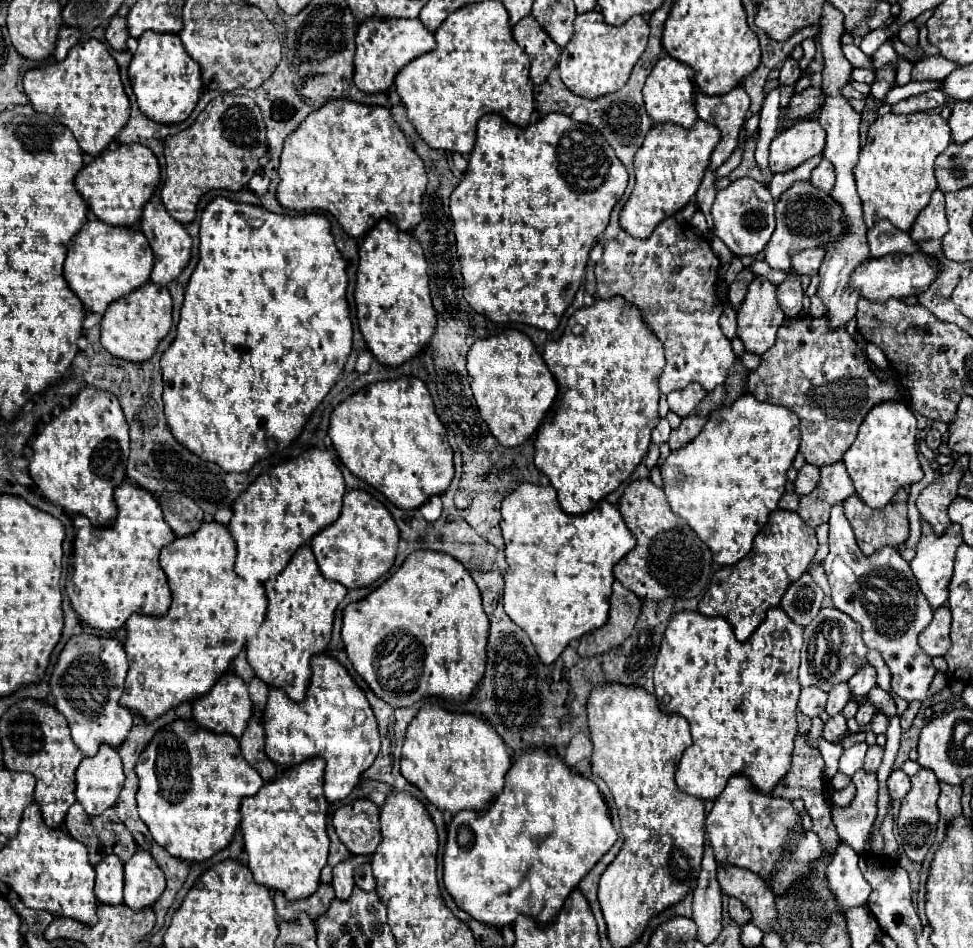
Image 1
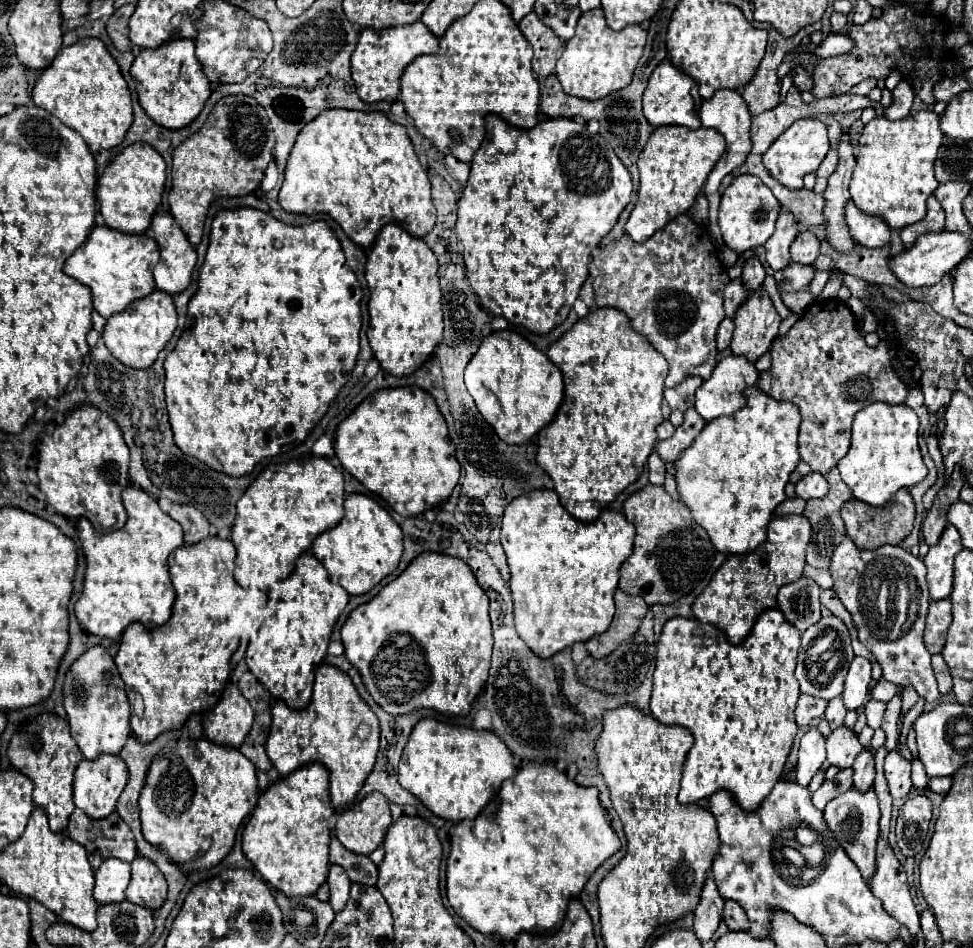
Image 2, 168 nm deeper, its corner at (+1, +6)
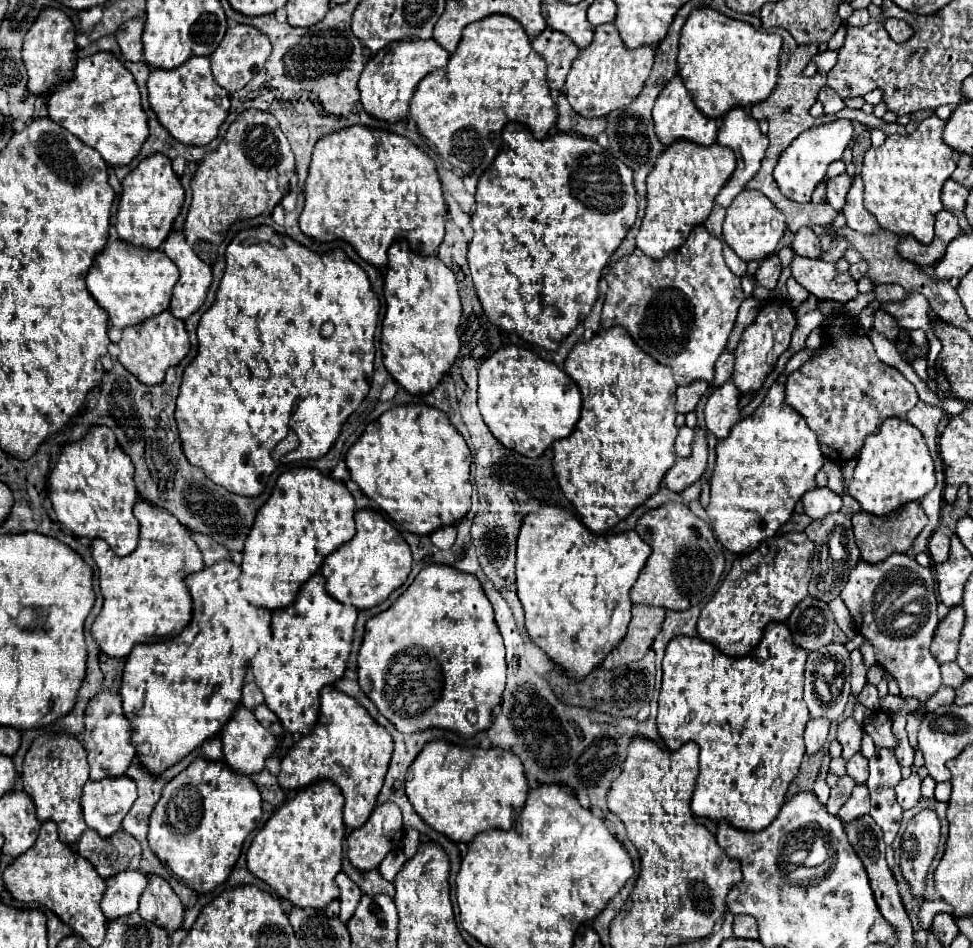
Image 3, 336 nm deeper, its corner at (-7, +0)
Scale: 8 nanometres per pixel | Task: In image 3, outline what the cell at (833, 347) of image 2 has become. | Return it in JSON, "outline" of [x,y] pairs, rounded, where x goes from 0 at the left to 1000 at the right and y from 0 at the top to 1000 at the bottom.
{"outline":[[[856,330],[848,334],[846,362],[840,372],[809,398],[807,421],[838,455],[844,478],[854,486],[871,486],[885,474],[891,457],[901,455],[912,440],[928,442],[945,417],[928,393],[903,381],[893,355],[881,351],[875,332]]]}

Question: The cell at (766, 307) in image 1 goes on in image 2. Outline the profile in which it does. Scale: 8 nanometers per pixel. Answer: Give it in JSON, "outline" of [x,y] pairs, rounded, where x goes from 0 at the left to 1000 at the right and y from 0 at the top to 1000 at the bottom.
{"outline":[[[778,305],[760,324],[753,339],[755,349],[751,358],[751,372],[764,374],[776,383],[792,368],[792,360],[799,353],[803,334],[797,328],[790,311],[784,305]]]}

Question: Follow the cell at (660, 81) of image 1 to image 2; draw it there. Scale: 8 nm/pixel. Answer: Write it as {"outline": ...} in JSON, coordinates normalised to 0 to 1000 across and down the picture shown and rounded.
{"outline":[[[688,62],[677,66],[675,73],[671,75],[671,79],[667,81],[667,88],[665,88],[665,94],[663,94],[663,100],[661,100],[661,121],[665,123],[665,128],[671,134],[702,132],[702,134],[708,134],[708,136],[718,136],[720,134],[718,119],[716,119],[712,102],[710,102],[712,90],[714,90],[714,85],[708,83],[696,71],[692,71],[692,66],[688,66]]]}

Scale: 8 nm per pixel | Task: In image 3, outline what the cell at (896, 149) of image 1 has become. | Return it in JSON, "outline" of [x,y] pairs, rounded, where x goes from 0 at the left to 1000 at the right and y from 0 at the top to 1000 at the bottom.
{"outline":[[[957,121],[938,140],[914,142],[908,153],[891,157],[887,168],[887,180],[885,180],[887,195],[889,195],[889,220],[901,229],[905,242],[912,242],[920,248],[938,248],[949,256],[959,254],[961,227],[969,220],[965,210],[967,197],[977,187],[984,172],[984,159],[979,159],[967,145],[969,136],[971,136],[971,128]]]}

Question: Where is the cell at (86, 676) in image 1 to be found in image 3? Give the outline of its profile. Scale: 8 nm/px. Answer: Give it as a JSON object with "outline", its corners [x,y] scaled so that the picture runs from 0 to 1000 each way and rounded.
{"outline":[[[102,727],[102,731],[91,737],[91,744],[87,748],[87,771],[85,771],[85,788],[89,792],[89,803],[94,809],[94,822],[106,822],[106,820],[122,820],[131,813],[131,807],[139,801],[139,786],[135,784],[137,767],[135,761],[128,756],[124,746],[124,733],[122,729],[114,727]]]}

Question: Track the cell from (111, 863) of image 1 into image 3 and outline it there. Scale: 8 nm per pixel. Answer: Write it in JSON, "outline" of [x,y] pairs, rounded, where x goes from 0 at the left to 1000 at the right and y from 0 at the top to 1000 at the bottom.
{"outline":[[[124,919],[110,927],[110,938],[104,950],[108,967],[114,972],[118,967],[128,967],[141,961],[143,946],[151,936],[151,923],[145,919]]]}

